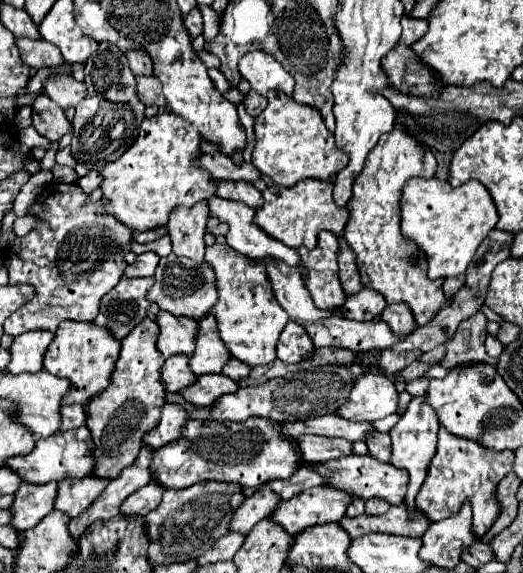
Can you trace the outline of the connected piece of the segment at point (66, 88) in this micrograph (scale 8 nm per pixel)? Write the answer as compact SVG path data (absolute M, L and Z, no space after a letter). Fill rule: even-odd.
M73 76L47 78L43 88L45 88L45 94L51 96L51 100L57 102L63 110L69 106L77 106L87 94L85 82L77 82Z

